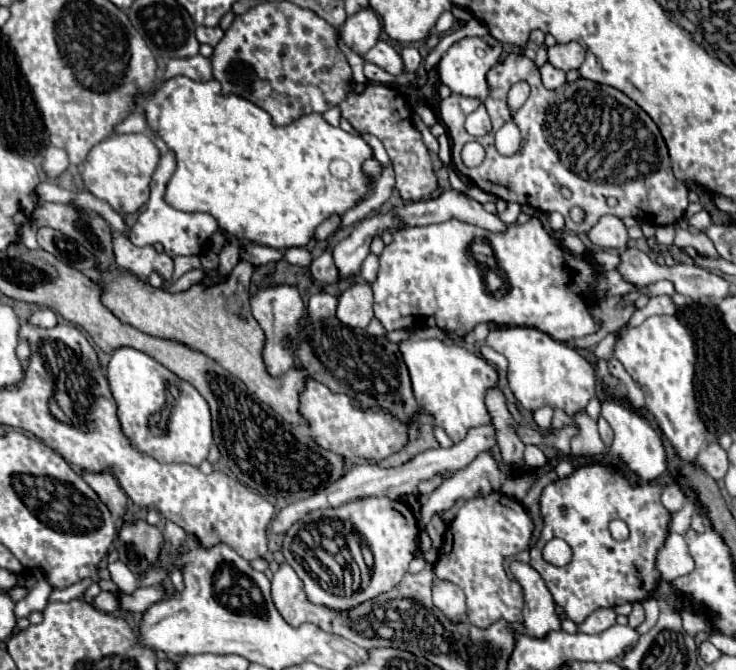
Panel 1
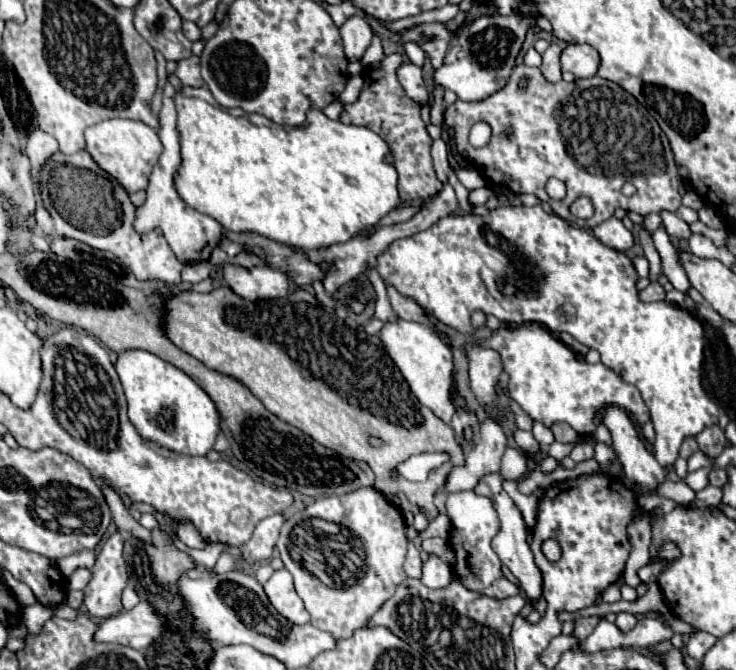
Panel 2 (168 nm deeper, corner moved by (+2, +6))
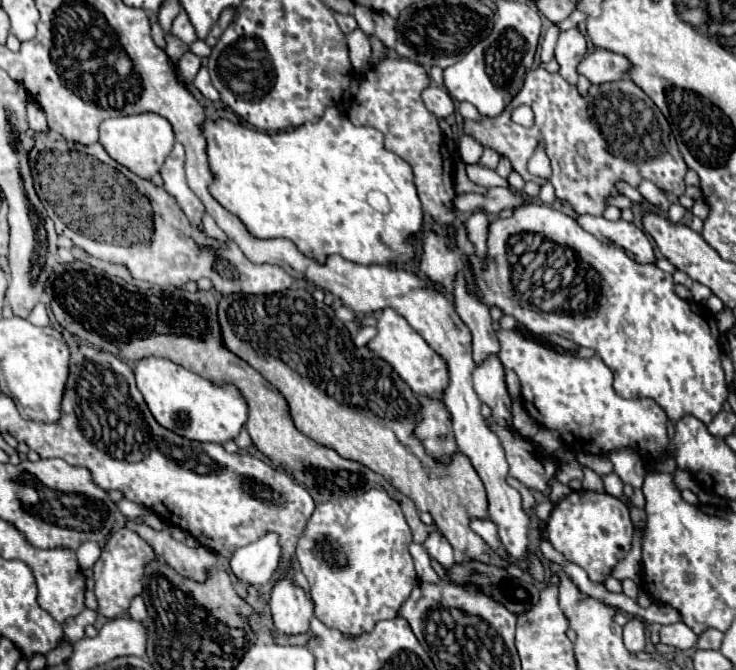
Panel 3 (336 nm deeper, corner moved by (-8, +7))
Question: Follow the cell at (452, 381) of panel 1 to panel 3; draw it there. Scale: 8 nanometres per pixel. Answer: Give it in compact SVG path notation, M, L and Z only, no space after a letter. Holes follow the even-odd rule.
M383 309L377 315L377 335L367 343L367 347L379 355L383 361L391 363L393 371L415 391L417 395L427 397L441 397L441 391L447 387L449 375L447 375L447 363L423 341L419 333L413 331L413 327L393 309Z

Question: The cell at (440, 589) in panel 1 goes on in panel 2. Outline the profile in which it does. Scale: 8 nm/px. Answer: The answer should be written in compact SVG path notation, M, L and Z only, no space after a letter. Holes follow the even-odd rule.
M431 554L431 558L423 564L423 576L421 576L421 582L427 586L427 588L433 588L433 590L441 590L441 588L447 588L453 580L453 572L451 568L437 556Z

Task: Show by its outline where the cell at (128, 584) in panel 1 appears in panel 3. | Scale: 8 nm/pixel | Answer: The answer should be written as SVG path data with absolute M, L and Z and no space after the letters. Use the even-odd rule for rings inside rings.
M137 597L137 599L131 603L131 607L129 607L129 617L135 619L135 621L143 621L145 615L147 615L147 611L145 611L145 603L143 603L141 597Z

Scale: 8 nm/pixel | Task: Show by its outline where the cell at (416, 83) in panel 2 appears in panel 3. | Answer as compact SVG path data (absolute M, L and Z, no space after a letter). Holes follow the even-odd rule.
M431 85L423 91L423 103L427 105L427 109L437 117L437 119L447 119L449 115L453 115L455 107L453 107L453 99L449 97L449 93L443 87Z

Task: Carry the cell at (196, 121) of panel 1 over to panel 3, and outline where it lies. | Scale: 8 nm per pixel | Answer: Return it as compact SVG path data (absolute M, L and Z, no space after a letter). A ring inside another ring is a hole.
M327 107L327 111L321 115L321 119L317 123L305 123L301 127L297 127L295 131L279 131L273 135L261 133L253 127L241 127L241 125L233 125L227 119L219 119L219 121L205 121L205 139L207 139L207 155L209 155L209 165L211 171L215 175L215 181L211 183L209 191L211 195L233 215L237 215L243 225L247 227L247 231L257 237L257 239L273 239L273 237L283 237L295 243L295 247L307 255L309 259L315 259L317 263L325 263L325 259L333 253L341 255L347 261L353 261L357 265L405 265L411 259L415 259L417 249L415 249L415 235L421 233L423 229L423 209L417 191L415 191L415 183L413 183L413 171L411 165L407 161L403 161L401 157L397 157L395 153L387 151L383 147L383 135L373 129L373 127L355 127L343 113L339 113L335 107ZM369 191L379 191L389 199L389 207L391 213L379 213L375 209L371 209L371 205L367 203L367 193Z

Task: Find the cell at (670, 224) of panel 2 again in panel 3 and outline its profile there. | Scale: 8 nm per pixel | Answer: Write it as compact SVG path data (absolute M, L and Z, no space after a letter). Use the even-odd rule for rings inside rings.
M643 179L641 181L641 185L637 187L639 189L639 193L653 205L653 207L657 207L657 209L663 209L663 211L667 211L669 209L669 201L661 195L661 191L659 191L659 187L655 185L655 183L651 183L651 181L647 181L647 179Z

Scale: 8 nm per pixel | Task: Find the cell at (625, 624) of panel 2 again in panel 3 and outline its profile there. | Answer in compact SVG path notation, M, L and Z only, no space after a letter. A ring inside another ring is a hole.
M629 619L629 623L623 627L623 641L631 653L645 651L645 627L643 627L643 623L637 619Z

